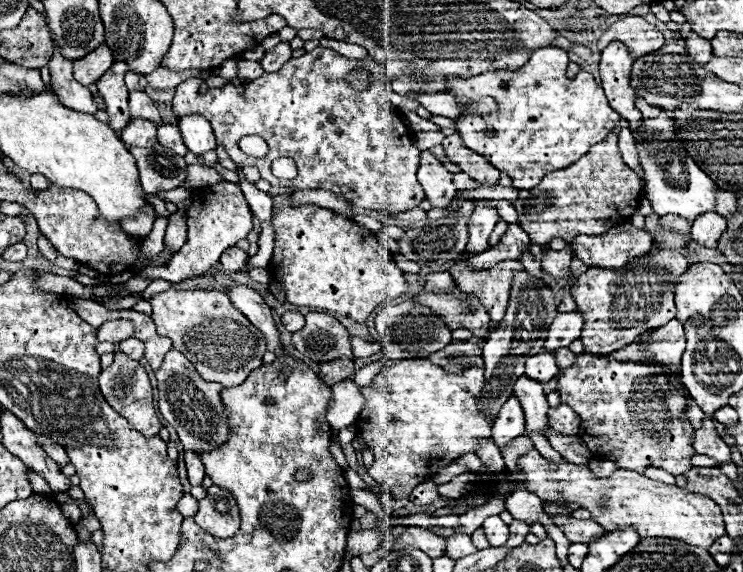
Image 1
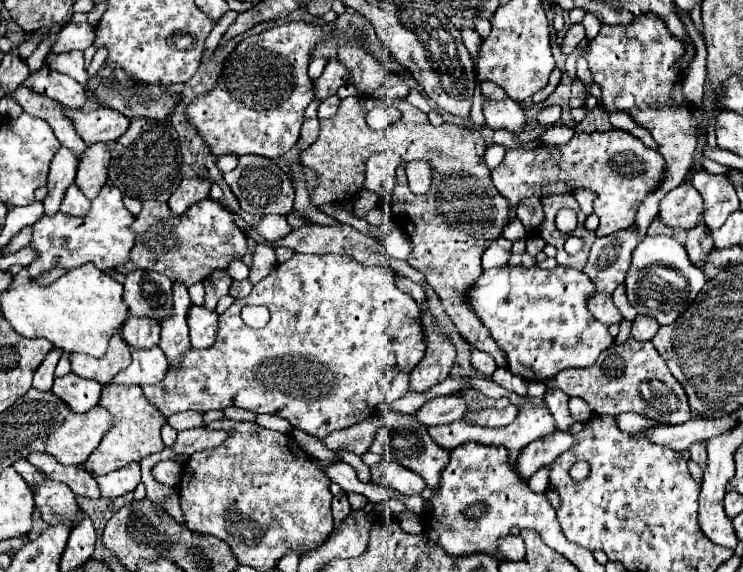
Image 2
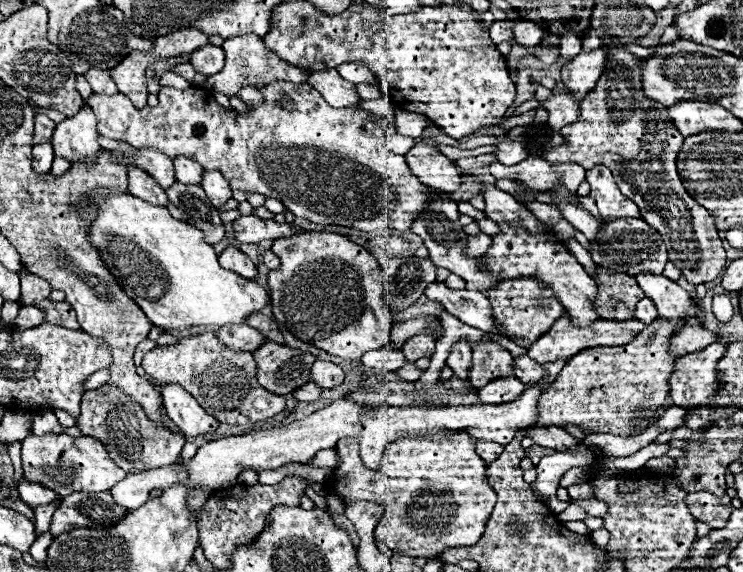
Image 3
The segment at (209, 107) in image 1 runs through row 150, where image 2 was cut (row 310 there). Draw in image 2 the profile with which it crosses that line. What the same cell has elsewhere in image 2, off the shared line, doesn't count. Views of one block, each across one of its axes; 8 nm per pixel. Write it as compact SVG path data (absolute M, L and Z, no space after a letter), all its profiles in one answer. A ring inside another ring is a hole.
M294 254L288 262L278 264L270 276L254 286L252 294L236 300L220 314L216 344L208 350L190 348L178 368L170 368L164 382L142 386L146 398L168 418L186 410L224 410L238 406L254 414L272 414L288 420L292 428L304 430L314 438L326 438L334 430L350 428L366 420L368 406L380 392L388 390L398 372L410 372L424 358L424 330L416 300L398 290L386 268L366 268L340 254L312 256ZM262 304L270 310L270 322L254 330L240 318L244 306Z

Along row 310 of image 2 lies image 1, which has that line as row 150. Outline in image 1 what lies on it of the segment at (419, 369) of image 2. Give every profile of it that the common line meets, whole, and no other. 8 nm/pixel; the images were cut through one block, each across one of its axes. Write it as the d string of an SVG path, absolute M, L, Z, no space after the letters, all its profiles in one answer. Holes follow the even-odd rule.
M430 150L420 152L420 168L418 168L418 182L422 184L426 198L432 202L432 206L442 208L456 196L456 186L452 182L454 174L448 172L442 162L432 156Z

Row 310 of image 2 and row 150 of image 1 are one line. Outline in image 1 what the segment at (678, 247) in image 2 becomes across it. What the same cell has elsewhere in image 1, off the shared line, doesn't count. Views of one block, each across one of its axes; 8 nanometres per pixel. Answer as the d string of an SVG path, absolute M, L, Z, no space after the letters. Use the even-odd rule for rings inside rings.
M664 114L658 118L644 118L644 126L638 130L642 140L636 142L640 164L646 176L648 200L656 214L676 214L686 218L690 224L702 212L716 212L716 184L696 166L696 162L684 152L682 142L678 142L674 120Z

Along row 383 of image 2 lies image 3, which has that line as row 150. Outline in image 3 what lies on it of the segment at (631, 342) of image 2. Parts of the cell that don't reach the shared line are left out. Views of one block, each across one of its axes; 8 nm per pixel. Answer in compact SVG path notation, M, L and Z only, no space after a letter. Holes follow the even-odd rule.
M608 48L608 54L610 58L608 58L608 66L604 68L604 74L600 76L598 84L586 94L586 98L580 104L580 120L558 132L564 136L566 146L560 144L556 148L550 148L548 162L554 162L554 164L576 162L584 166L586 170L594 166L610 168L622 194L626 194L632 202L636 202L640 206L642 218L664 236L664 242L668 246L668 260L680 268L680 272L688 278L692 286L710 282L726 268L726 252L722 248L722 240L718 238L714 218L708 214L704 206L700 206L696 200L688 196L678 176L676 158L684 142L684 136L672 126L668 116L664 116L662 104L644 100L640 92L640 58L620 48Z

